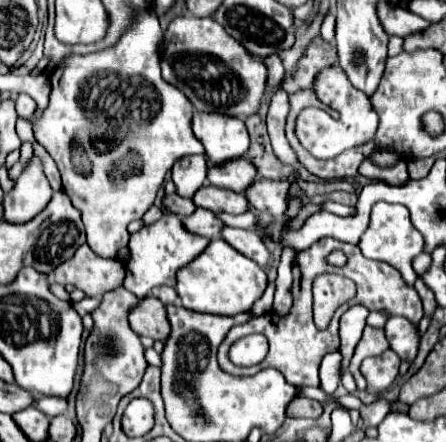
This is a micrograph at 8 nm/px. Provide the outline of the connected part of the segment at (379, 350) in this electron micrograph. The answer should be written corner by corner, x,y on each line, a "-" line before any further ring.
365,328
363,330
363,338
359,340
357,348
355,348
355,354
351,358
348,370
353,374
357,388
360,390
366,390
367,382
364,378
359,366
367,356
379,356
383,354
385,350
389,348
387,340
385,340
385,334
383,330
377,330
377,328

